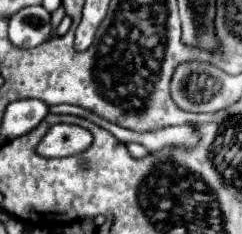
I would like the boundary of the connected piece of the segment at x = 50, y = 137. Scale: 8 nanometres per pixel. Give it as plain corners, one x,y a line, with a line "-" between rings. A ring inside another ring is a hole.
54,125
36,151
42,157
70,157
92,145
92,133
78,125

